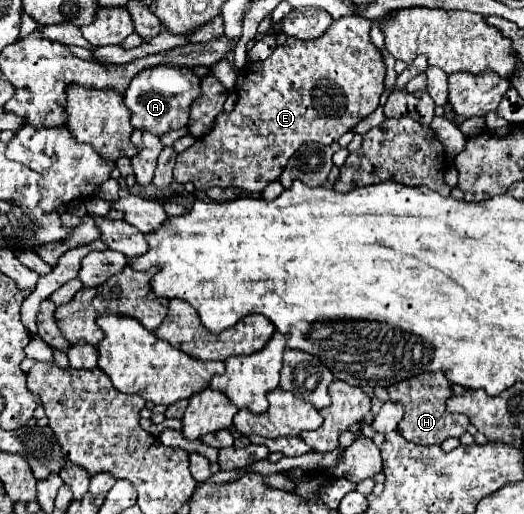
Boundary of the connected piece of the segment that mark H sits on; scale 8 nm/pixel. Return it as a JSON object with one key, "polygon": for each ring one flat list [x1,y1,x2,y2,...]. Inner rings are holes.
{"polygon":[[426,372,426,374,414,376,414,378,408,378,404,382,392,384,388,388,388,394,390,394,392,402,400,402,406,410,402,422,398,424,398,430,408,442,442,444,450,436,460,438,470,424,470,420,464,414,446,412,446,400,452,396,452,386,440,372]]}

